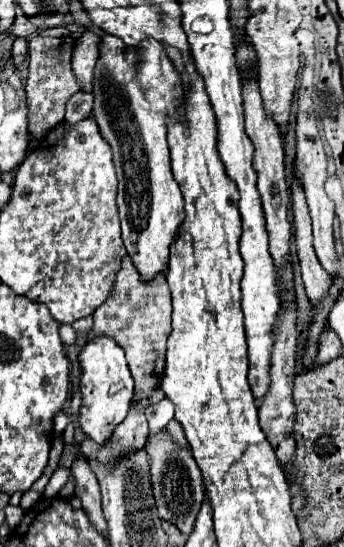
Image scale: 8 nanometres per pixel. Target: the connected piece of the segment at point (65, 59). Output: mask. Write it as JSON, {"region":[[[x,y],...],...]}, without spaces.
{"region":[[[33,36],[29,40],[29,76],[25,82],[25,94],[27,94],[27,106],[29,106],[29,132],[35,138],[45,136],[51,128],[63,122],[65,114],[65,102],[79,92],[79,82],[73,76],[71,70],[71,52],[75,46],[75,38],[41,38]]]}

